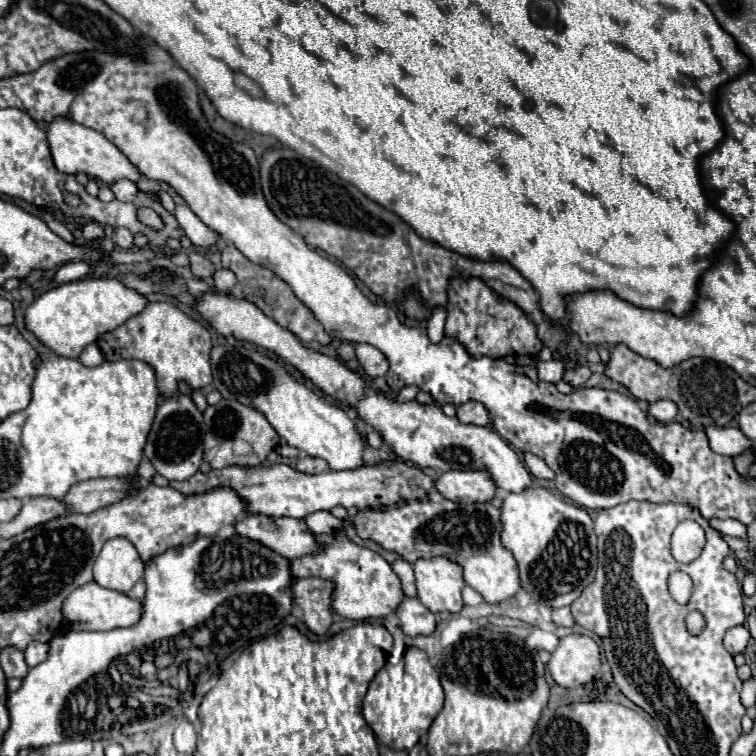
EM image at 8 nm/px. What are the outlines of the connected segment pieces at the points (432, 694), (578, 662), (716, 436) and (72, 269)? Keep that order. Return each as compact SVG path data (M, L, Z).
M405 645L394 646L388 654L386 666L372 678L366 698L362 702L362 714L368 726L374 730L376 738L394 750L410 750L424 732L428 732L432 720L442 710L444 690L438 672L428 662L428 656L420 648L406 648Z
M564 636L550 656L548 670L554 682L564 688L586 684L594 680L596 672L600 670L600 648L590 636Z
M706 426L704 428L708 436L708 444L716 454L724 456L736 456L742 454L746 448L750 448L750 440L738 430L738 428L718 428L718 426Z
M70 262L70 264L64 264L58 272L56 272L56 276L54 276L54 280L56 282L72 282L72 280L80 280L80 278L84 278L84 276L88 276L92 272L92 266L88 264L88 262Z

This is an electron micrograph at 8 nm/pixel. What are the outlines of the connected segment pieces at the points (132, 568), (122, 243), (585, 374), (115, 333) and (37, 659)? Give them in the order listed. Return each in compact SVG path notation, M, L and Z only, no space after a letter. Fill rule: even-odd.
M126 538L108 540L94 564L94 582L116 592L128 592L142 574L144 562Z
M116 228L114 230L114 234L110 236L112 238L112 242L116 244L116 246L120 246L120 248L132 248L134 246L134 236L132 236L132 232L130 230L124 230L124 228Z
M574 366L564 372L564 382L568 382L572 388L582 388L584 382L590 378L590 370L586 366Z
M172 300L148 302L146 308L128 318L124 326L118 326L112 332L106 332L98 338L98 346L106 360L142 360L150 364L158 378L158 390L164 398L172 398L172 394L180 394L178 384L186 382L190 390L202 390L212 382L210 372L210 350L212 338L208 328L196 320L190 312L180 308Z
M30 642L28 648L24 650L24 658L26 658L26 664L32 668L32 666L38 666L40 662L44 662L48 658L48 644L42 644L42 642Z

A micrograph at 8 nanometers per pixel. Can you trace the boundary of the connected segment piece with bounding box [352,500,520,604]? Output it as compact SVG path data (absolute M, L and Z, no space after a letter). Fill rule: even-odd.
M450 500L440 502L408 502L400 508L384 512L362 510L352 518L356 532L364 540L374 540L384 550L400 554L410 564L418 558L444 556L464 570L464 582L478 590L490 604L510 602L520 590L518 566L514 556L500 546L500 510L490 502L482 504L456 504Z

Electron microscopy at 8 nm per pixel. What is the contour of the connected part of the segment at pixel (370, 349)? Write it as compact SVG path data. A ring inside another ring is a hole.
M354 344L354 352L356 352L356 360L358 364L364 368L364 372L370 378L378 378L384 376L388 372L388 360L384 358L384 354L380 350L376 350L374 346L368 344Z

